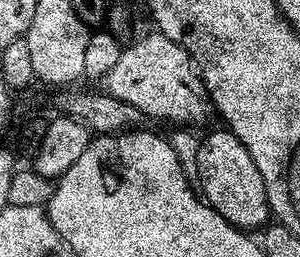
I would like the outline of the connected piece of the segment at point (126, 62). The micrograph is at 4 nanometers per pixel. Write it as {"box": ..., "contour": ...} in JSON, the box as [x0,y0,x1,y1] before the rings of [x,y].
{"box":[103,31,211,127],"contour":[[[156,31],[122,48],[119,63],[111,67],[103,85],[110,97],[135,107],[146,118],[162,117],[165,121],[178,121],[178,126],[185,127],[188,121],[201,121],[211,113],[209,92],[195,72],[189,52]]]}

